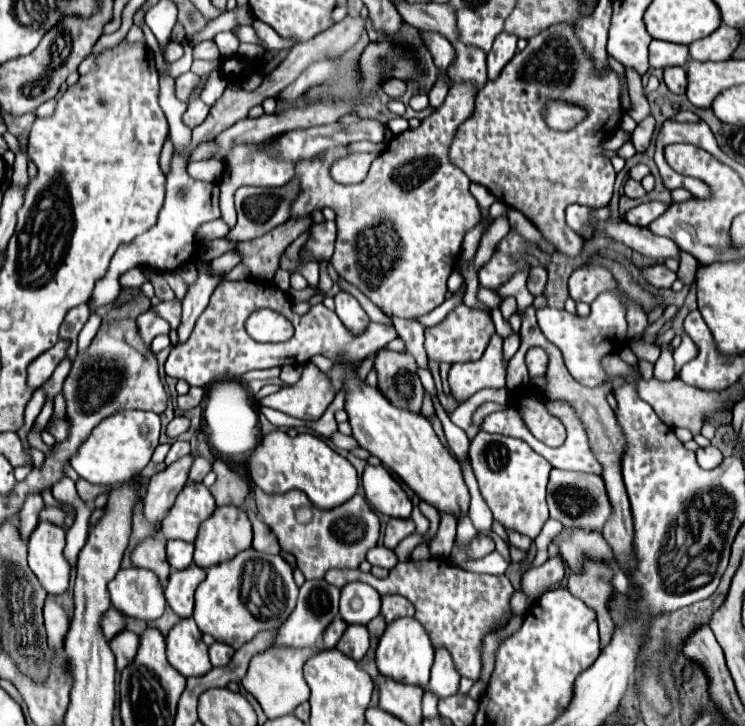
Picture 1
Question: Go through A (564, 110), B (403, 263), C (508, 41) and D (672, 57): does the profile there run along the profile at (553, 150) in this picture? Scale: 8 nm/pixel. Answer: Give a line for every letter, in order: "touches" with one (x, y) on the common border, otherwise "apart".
A: touches (568, 104)
B: touches (452, 139)
C: touches (503, 67)
D: apart

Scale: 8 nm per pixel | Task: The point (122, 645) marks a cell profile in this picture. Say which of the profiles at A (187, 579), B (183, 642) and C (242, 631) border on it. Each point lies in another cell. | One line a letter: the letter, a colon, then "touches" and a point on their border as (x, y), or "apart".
A: apart
B: apart
C: apart

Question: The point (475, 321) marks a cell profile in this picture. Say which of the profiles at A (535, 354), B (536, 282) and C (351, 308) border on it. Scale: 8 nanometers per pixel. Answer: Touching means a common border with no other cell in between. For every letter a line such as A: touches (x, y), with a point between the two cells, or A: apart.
A: apart
B: apart
C: apart

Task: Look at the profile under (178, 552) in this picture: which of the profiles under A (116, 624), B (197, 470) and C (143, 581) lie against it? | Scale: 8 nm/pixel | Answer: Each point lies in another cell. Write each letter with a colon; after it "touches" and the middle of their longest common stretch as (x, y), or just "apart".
A: apart
B: apart
C: apart

